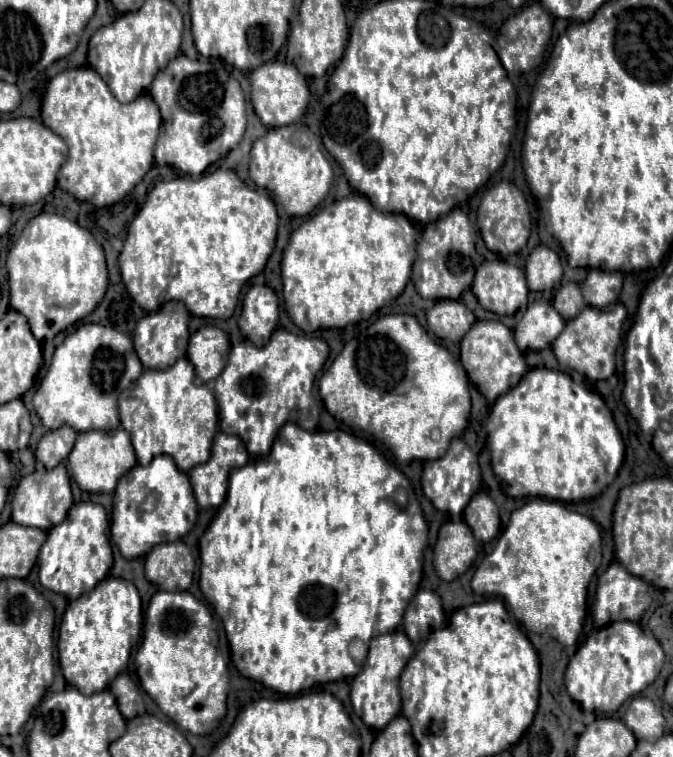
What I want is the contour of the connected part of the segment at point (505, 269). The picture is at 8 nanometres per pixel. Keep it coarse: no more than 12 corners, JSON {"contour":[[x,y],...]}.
{"contour":[[492,260],[476,270],[482,308],[512,316],[526,304],[518,266]]}

